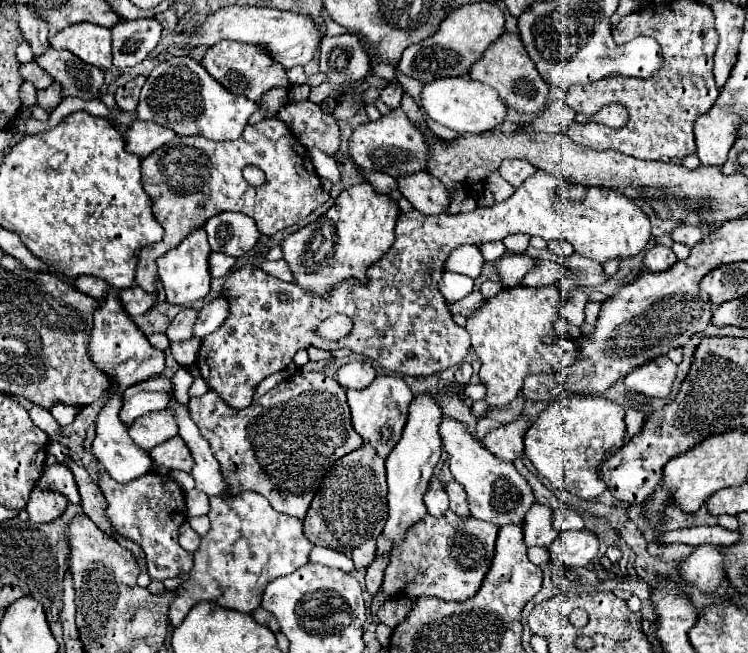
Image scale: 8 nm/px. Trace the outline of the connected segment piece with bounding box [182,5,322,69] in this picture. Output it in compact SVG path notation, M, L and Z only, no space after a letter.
M230 5L224 9L218 9L216 13L208 15L206 21L192 33L190 41L182 43L184 49L194 49L194 47L212 47L218 41L240 41L248 45L258 45L264 47L274 61L278 61L284 69L290 69L294 65L306 65L312 57L314 51L320 45L320 31L314 25L310 17L296 15L290 11L280 11L280 9L268 9L268 7L250 7L250 5Z

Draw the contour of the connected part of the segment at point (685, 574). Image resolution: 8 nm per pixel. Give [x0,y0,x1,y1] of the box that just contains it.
[680,545,724,591]

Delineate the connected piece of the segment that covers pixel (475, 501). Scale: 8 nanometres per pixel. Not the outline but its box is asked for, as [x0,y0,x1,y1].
[440,417,534,527]

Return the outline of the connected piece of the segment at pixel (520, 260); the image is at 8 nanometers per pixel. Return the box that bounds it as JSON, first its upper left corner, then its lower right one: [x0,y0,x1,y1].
[496,255,534,287]

